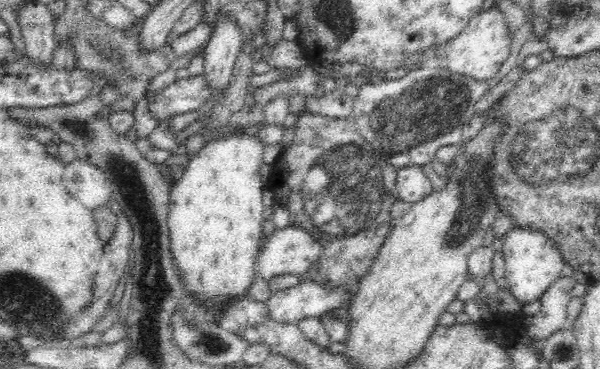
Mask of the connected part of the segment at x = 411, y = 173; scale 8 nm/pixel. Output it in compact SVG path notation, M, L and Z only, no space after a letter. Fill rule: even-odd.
M405 167L396 170L397 195L400 200L410 205L429 196L433 192L433 184L420 167Z

